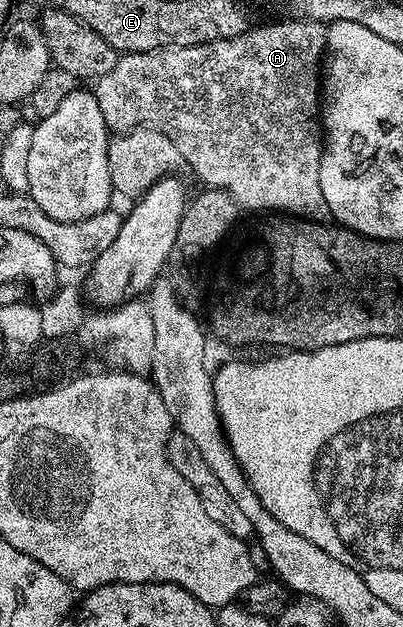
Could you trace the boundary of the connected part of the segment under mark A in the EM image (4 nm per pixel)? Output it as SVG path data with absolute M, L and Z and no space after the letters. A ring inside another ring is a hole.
M286 20L287 22L275 22L272 26L259 26L245 31L241 36L233 36L229 40L217 40L209 44L197 44L196 46L166 46L160 50L153 52L137 52L136 54L123 54L117 60L117 64L113 64L113 68L109 72L105 72L105 76L101 76L93 86L93 93L97 104L101 108L101 116L105 116L105 124L108 131L122 132L124 130L132 130L134 126L148 126L157 132L161 132L165 136L169 136L169 140L173 140L173 145L177 147L177 152L181 152L184 163L200 178L204 187L215 187L228 193L229 196L238 204L244 211L247 210L267 210L263 212L278 212L283 216L298 216L303 220L312 222L323 222L331 218L331 209L329 204L325 204L325 196L321 196L321 180L319 179L319 161L323 155L324 139L321 137L321 63L325 58L327 48L327 26L322 22L313 22L310 20Z

